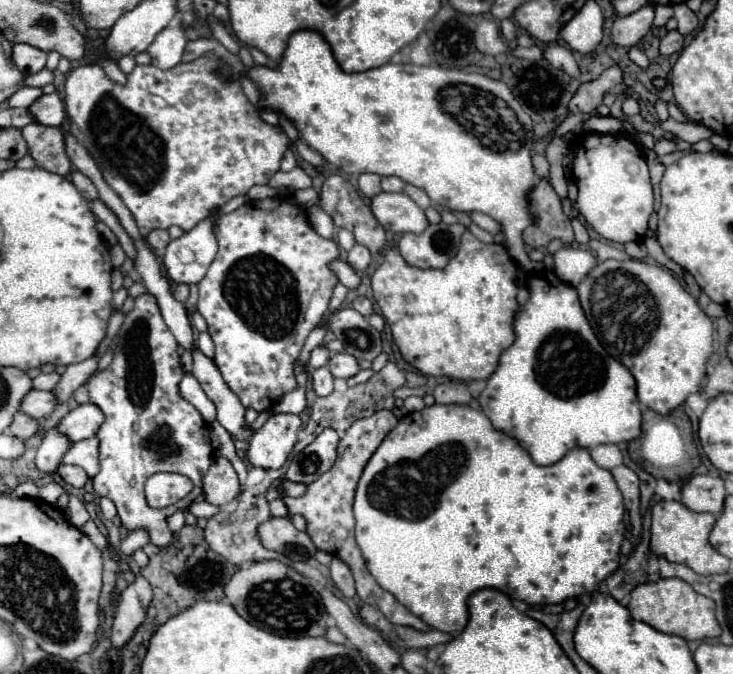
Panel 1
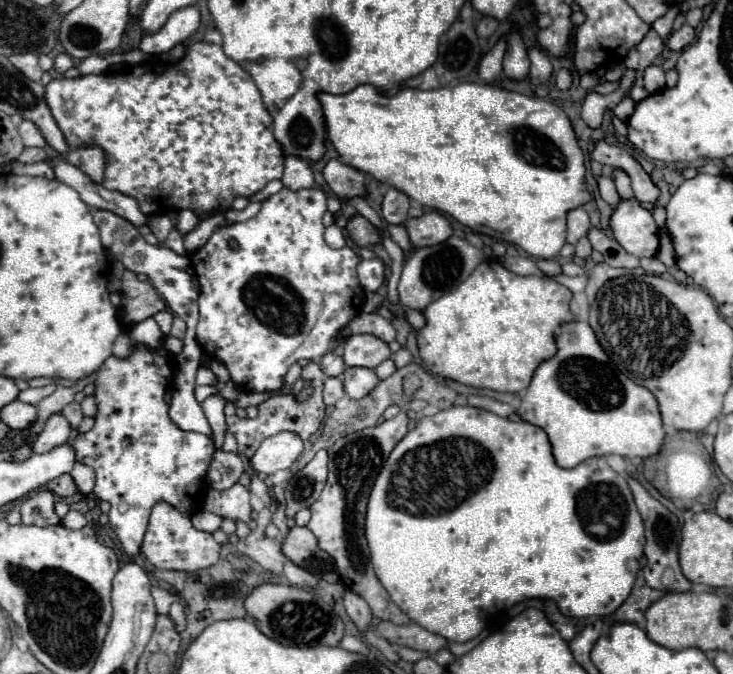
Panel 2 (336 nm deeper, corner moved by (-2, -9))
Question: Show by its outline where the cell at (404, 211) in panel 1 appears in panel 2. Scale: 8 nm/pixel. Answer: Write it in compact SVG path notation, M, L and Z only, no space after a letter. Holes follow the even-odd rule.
M429 211L429 213L423 213L421 217L407 219L403 225L409 233L413 249L437 245L439 241L445 241L453 233L447 217L437 211Z

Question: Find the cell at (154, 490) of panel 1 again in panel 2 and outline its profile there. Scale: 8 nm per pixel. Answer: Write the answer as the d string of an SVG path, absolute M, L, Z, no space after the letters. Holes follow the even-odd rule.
M159 501L151 509L149 527L141 545L141 553L147 557L147 561L157 569L175 569L175 571L199 571L205 567L215 565L219 559L219 543L205 535L203 531L197 531L189 517L181 515L173 505Z

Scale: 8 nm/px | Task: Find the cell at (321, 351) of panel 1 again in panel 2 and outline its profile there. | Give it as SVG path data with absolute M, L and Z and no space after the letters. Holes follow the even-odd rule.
M327 353L327 355L323 355L323 359L321 359L321 371L325 373L325 375L329 375L329 377L339 377L343 371L345 371L345 365L343 365L343 359L337 355L337 353Z

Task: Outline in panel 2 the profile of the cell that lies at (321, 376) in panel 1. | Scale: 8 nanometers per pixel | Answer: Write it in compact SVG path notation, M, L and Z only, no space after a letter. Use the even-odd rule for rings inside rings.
M329 377L325 381L325 389L323 389L323 401L325 401L325 405L335 405L343 395L345 395L345 391L343 391L341 379Z

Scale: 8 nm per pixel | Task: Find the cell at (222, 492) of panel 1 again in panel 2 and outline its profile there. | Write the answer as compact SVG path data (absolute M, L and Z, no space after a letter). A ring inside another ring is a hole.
M235 483L233 487L225 489L225 491L215 491L209 489L207 497L205 497L205 505L203 511L215 513L219 517L225 519L233 519L233 521L251 521L251 503L249 503L249 489L243 487L241 483Z

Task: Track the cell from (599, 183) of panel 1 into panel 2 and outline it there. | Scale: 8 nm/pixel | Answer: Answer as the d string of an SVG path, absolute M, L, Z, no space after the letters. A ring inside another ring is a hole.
M621 199L609 219L615 241L635 257L653 257L659 247L657 223L637 199Z

